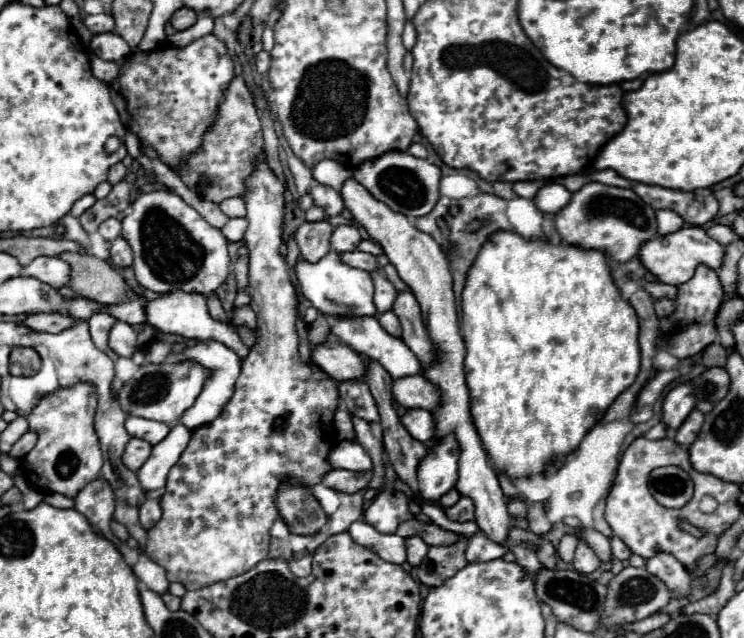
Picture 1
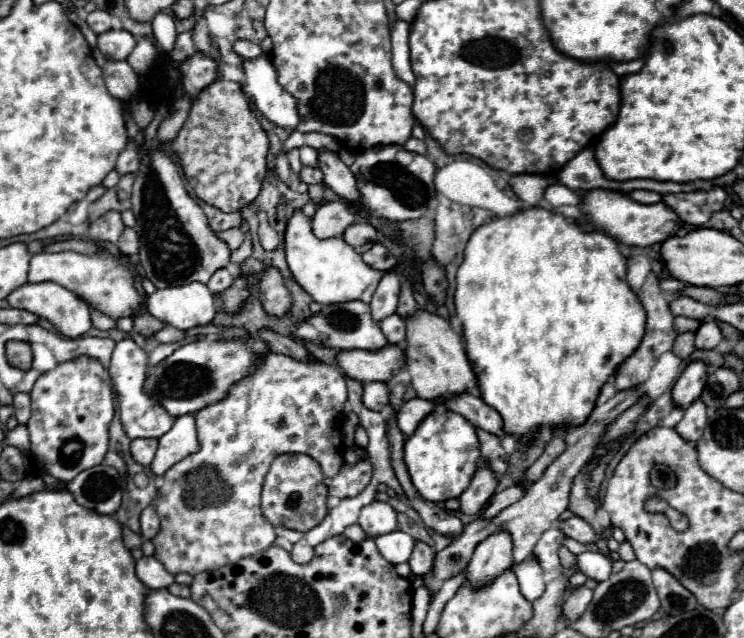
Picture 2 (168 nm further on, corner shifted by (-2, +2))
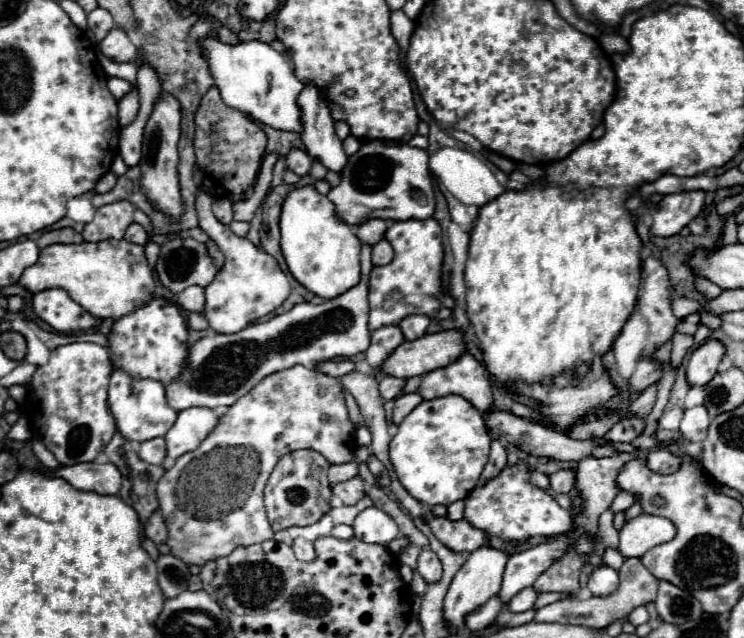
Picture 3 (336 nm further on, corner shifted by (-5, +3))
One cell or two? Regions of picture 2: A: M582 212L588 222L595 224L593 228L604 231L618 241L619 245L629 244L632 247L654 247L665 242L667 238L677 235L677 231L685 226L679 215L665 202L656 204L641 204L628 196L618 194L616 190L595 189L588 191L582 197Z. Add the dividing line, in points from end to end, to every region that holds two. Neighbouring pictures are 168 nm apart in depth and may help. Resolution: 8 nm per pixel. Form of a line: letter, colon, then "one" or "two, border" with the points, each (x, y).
A: one

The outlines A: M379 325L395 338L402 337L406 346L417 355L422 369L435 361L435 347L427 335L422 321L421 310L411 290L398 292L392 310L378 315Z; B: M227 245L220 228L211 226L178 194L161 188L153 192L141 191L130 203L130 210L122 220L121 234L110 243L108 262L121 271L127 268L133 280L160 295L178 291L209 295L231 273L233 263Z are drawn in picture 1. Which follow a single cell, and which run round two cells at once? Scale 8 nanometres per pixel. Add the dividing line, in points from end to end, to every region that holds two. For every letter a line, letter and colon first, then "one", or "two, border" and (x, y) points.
A: two, border (392, 310), (399, 320), (402, 336)
B: two, border (120, 234), (132, 253), (133, 260), (130, 270)

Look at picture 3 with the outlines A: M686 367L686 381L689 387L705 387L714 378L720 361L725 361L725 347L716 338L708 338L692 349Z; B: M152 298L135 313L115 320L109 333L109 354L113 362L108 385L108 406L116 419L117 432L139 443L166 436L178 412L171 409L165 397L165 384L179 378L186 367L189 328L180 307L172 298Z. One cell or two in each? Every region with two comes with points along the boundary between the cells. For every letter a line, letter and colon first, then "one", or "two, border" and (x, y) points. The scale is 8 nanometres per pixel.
A: one
B: two, border (113, 368), (120, 366), (138, 378), (154, 378), (164, 384)

